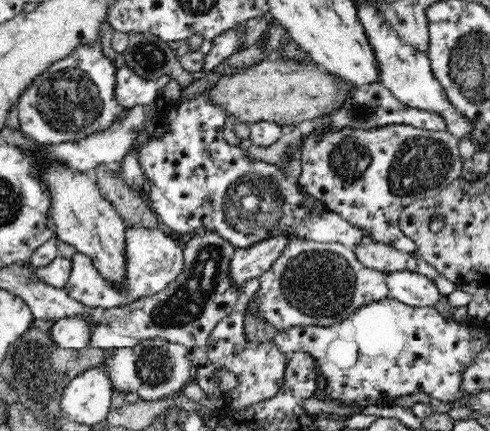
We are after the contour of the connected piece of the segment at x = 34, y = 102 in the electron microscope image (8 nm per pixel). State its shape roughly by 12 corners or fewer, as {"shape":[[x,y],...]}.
{"shape":[[100,42],[77,46],[19,96],[42,146],[105,132],[126,109]]}

